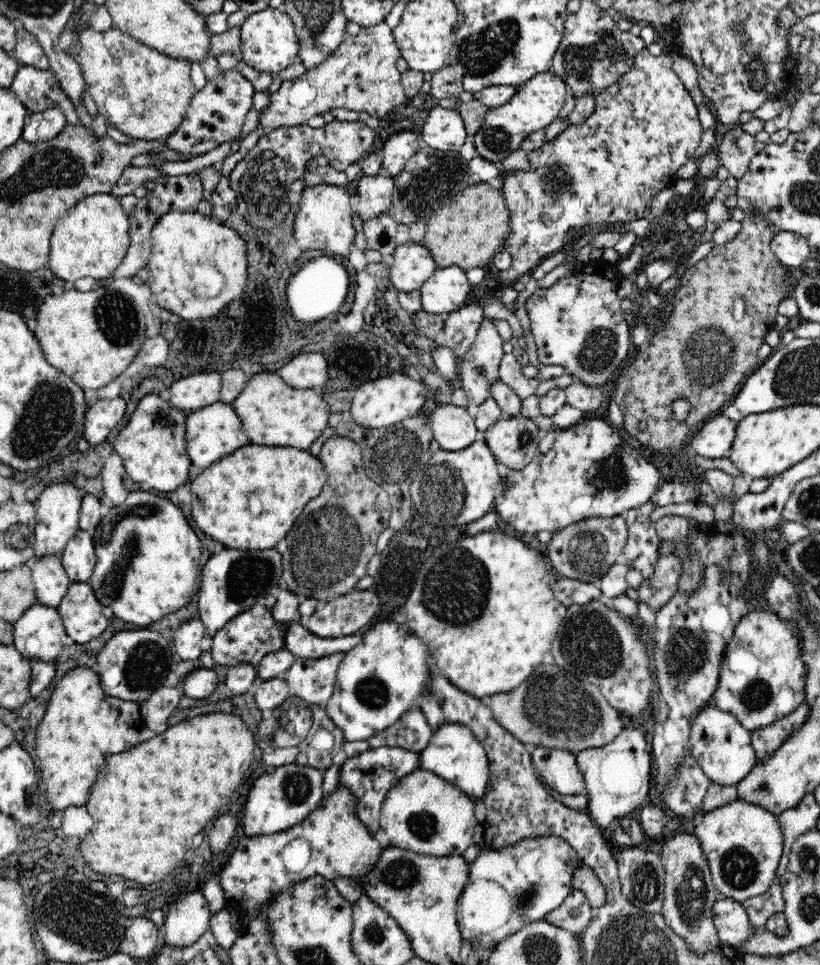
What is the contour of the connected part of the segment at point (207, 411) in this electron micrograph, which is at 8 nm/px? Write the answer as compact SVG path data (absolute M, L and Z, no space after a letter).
M215 402L204 408L189 412L186 421L186 448L192 464L200 468L208 468L216 460L222 460L224 456L232 454L240 446L248 444L248 438L244 434L244 424L240 422L238 414L231 403Z

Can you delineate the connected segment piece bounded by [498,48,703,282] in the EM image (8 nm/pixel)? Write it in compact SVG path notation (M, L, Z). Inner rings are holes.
M642 49L634 59L633 67L625 75L621 76L618 84L614 84L612 88L602 91L602 94L596 98L594 112L579 125L568 125L568 128L561 132L551 143L545 142L540 148L528 152L531 167L528 171L514 170L509 173L504 173L504 176L498 182L501 191L503 192L507 209L510 211L509 226L511 232L506 238L503 248L510 254L512 261L508 269L500 271L499 279L502 282L510 282L525 278L531 270L540 261L544 260L548 255L561 250L562 246L568 242L569 232L571 229L584 229L590 224L595 224L598 227L610 229L615 225L622 224L627 221L636 220L637 218L645 218L651 201L666 186L672 186L678 181L676 172L688 162L688 158L694 156L700 138L702 138L702 124L698 119L698 111L686 91L684 84L680 81L677 72L673 69L673 62L667 52L662 55L654 56L648 53L648 49Z

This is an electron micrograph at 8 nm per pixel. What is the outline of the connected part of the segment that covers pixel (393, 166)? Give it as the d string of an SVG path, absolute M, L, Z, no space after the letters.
M410 130L396 132L384 143L382 148L383 167L391 174L391 178L404 170L406 161L418 152L420 141Z

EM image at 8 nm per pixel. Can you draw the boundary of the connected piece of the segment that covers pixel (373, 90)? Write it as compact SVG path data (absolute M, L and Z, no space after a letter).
M380 22L370 27L362 28L358 35L346 35L342 44L316 68L307 70L293 80L281 82L280 88L272 94L269 104L260 110L258 126L263 134L282 127L297 127L306 125L312 116L322 115L334 108L345 108L354 112L368 112L370 116L382 117L394 106L404 104L408 98L401 82L401 72L396 68L396 60L401 57L400 49L395 41L393 30L388 22Z

